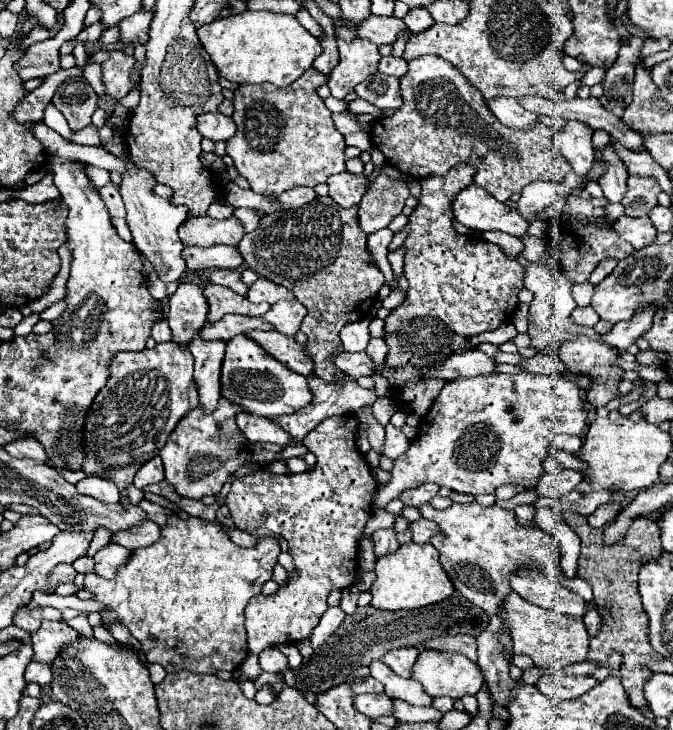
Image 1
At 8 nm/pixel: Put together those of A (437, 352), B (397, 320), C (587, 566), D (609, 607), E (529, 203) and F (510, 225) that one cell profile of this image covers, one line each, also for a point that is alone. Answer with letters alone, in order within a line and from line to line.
A B
C D
E
F

